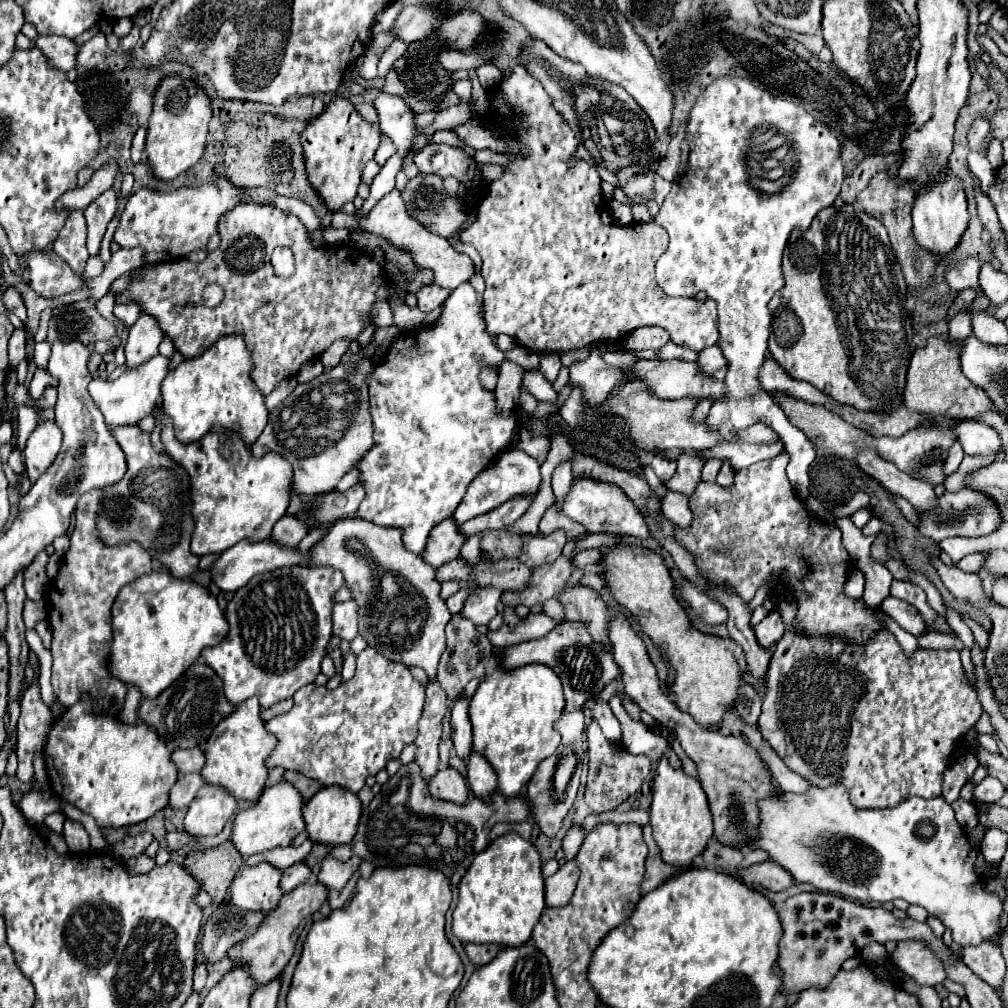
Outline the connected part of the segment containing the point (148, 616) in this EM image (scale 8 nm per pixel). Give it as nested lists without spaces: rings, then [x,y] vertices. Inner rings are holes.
[[[156,570],[148,576],[140,576],[132,584],[126,584],[114,606],[112,606],[112,652],[108,670],[114,678],[128,686],[136,686],[144,698],[156,698],[164,688],[168,688],[184,670],[188,670],[208,646],[216,646],[224,640],[228,632],[228,622],[220,610],[216,598],[202,586],[172,578],[166,570]]]

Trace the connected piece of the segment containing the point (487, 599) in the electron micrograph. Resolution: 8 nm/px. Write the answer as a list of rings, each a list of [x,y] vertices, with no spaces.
[[[492,586],[480,588],[466,598],[460,614],[466,616],[468,620],[472,620],[476,626],[488,624],[496,616],[496,606],[500,602],[500,596],[502,596],[502,592]]]

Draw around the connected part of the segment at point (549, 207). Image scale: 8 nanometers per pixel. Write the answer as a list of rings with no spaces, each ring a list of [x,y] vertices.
[[[514,66],[510,76],[502,78],[498,88],[494,88],[490,92],[490,112],[498,118],[512,118],[512,122],[516,122],[516,128],[520,130],[518,136],[510,136],[510,140],[516,140],[522,144],[524,152],[518,152],[518,154],[508,154],[510,160],[506,162],[506,168],[508,172],[504,172],[498,180],[492,180],[488,186],[486,186],[486,194],[484,194],[484,202],[478,204],[476,208],[476,216],[472,220],[472,224],[460,232],[460,240],[462,242],[468,242],[472,244],[480,258],[482,258],[482,276],[486,280],[486,292],[484,292],[484,310],[486,310],[486,326],[488,326],[488,332],[492,332],[492,336],[498,336],[498,334],[508,334],[512,336],[514,340],[518,340],[524,348],[528,350],[534,350],[534,352],[556,352],[556,354],[562,354],[562,352],[568,352],[568,350],[576,350],[576,348],[582,348],[582,346],[588,346],[588,344],[594,344],[594,342],[603,342],[614,344],[618,340],[622,340],[626,334],[630,334],[632,330],[636,328],[642,328],[642,326],[660,326],[664,330],[668,330],[670,334],[670,340],[674,344],[680,344],[680,346],[686,346],[686,348],[692,348],[696,352],[704,350],[706,346],[712,346],[718,342],[718,316],[716,316],[716,302],[706,298],[704,302],[698,302],[696,298],[670,298],[662,292],[662,288],[656,284],[656,278],[654,278],[654,266],[656,266],[656,260],[658,256],[662,256],[668,248],[668,234],[662,226],[658,224],[630,224],[630,226],[620,226],[608,212],[606,208],[606,202],[602,198],[602,190],[600,190],[600,174],[594,166],[586,164],[586,162],[576,162],[574,166],[566,166],[568,158],[574,154],[578,142],[574,138],[574,132],[572,128],[564,122],[564,118],[554,110],[552,106],[552,100],[550,96],[546,94],[546,90],[542,88],[542,84],[532,78],[524,66]]]

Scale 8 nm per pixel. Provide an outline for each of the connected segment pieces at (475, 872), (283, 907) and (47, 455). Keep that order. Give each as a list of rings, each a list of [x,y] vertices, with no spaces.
[[[516,832],[504,834],[488,844],[484,852],[476,856],[472,866],[468,868],[466,876],[460,882],[460,894],[458,894],[458,906],[452,914],[452,934],[460,942],[472,942],[472,944],[516,944],[522,946],[530,940],[532,928],[540,920],[544,912],[544,876],[542,876],[542,862],[540,854],[532,846],[532,842],[522,840]]]
[[[316,880],[304,882],[304,884],[296,886],[292,892],[284,894],[280,898],[276,910],[268,912],[266,918],[260,922],[258,930],[252,936],[248,936],[244,942],[232,946],[232,950],[228,952],[228,956],[232,960],[230,970],[234,970],[238,966],[246,966],[250,978],[254,982],[258,982],[258,986],[264,986],[264,984],[276,980],[282,974],[284,966],[288,964],[290,956],[294,954],[298,936],[300,936],[302,928],[306,926],[306,914],[314,914],[316,910],[320,910],[320,906],[326,902],[326,896],[328,896],[326,886]]]
[[[42,422],[36,426],[24,450],[26,470],[32,484],[40,478],[40,474],[44,474],[50,468],[60,450],[60,444],[62,444],[62,432],[54,422]]]

